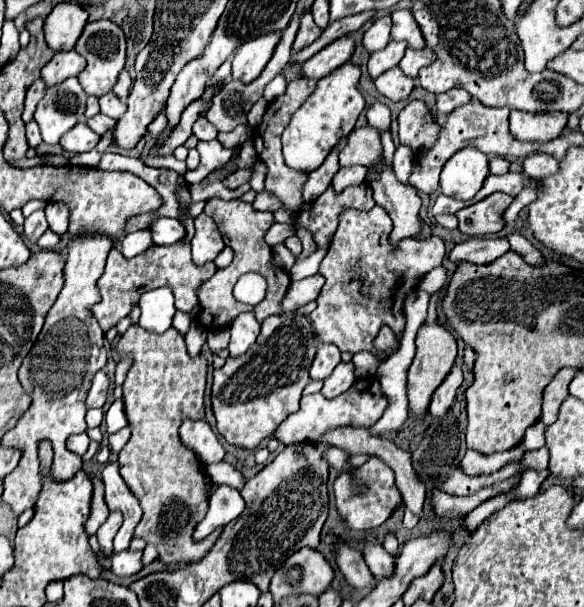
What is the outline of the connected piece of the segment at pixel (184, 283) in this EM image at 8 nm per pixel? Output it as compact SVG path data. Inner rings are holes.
M175 243L171 247L151 247L141 255L135 255L131 259L123 257L123 253L119 249L111 249L109 257L107 257L107 265L105 265L105 273L98 280L98 287L101 294L101 301L91 308L91 313L103 331L107 331L111 325L115 325L119 319L123 319L125 315L129 315L131 305L137 303L139 293L155 289L155 287L165 287L169 285L173 295L175 295L175 307L181 311L191 311L197 303L199 303L199 289L201 285L211 277L211 273L215 273L217 267L215 263L207 263L207 265L195 265L191 261L191 247L189 243Z

